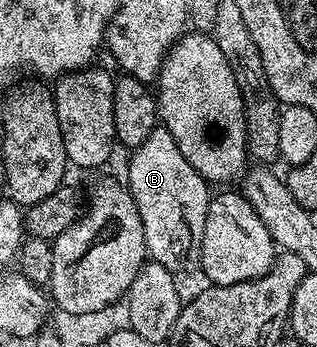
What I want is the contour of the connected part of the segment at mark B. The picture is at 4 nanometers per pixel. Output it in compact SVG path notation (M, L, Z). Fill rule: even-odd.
M161 127L154 129L129 156L130 166L124 181L140 211L140 223L144 223L149 260L160 263L175 275L197 274L202 267L200 247L204 239L204 219L208 219L211 186L198 174L196 167L180 155L176 139Z

